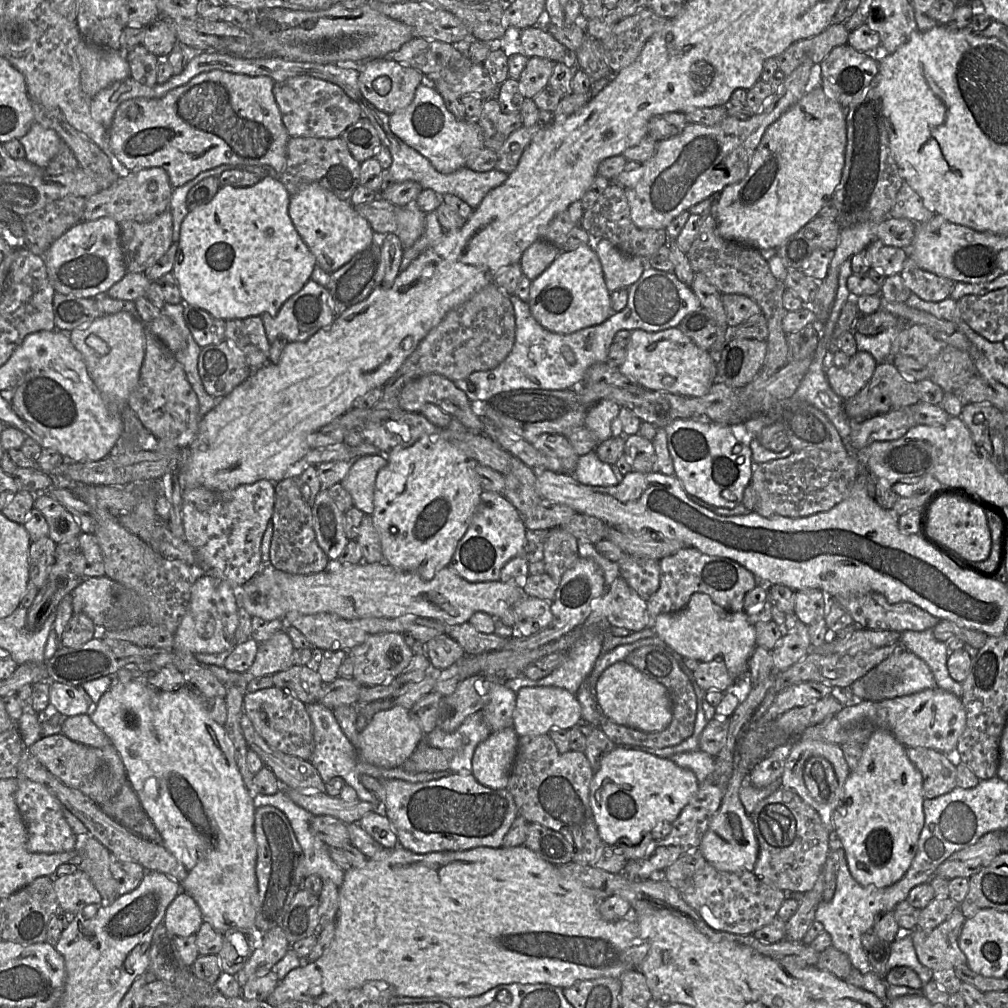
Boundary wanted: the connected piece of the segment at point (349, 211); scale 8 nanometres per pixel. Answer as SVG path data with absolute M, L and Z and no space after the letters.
M318 183L308 184L290 196L288 212L297 232L315 256L316 264L330 275L373 243L373 229L350 201L339 199Z

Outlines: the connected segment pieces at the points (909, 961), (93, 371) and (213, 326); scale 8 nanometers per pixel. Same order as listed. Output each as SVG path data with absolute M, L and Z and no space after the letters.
M902 932L890 943L890 956L886 964L886 974L894 967L906 966L913 969L923 985L932 980L932 971L919 961L911 932Z
M126 311L103 314L90 325L73 329L68 333L72 345L85 360L88 373L109 403L128 404L131 392L136 388L146 351L147 328Z
M185 301L182 303L186 325L200 348L225 340L225 320L215 318L206 310Z

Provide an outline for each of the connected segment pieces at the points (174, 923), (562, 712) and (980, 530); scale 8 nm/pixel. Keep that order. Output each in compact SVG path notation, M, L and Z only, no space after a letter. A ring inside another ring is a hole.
M181 890L167 907L163 923L170 935L187 937L197 934L203 921L196 901Z
M554 686L522 687L517 692L516 707L513 713L515 728L519 737L548 734L552 727L571 729L584 724L581 704L576 694Z
M956 496L939 498L931 507L928 533L962 558L984 563L991 551L991 531L985 512L978 506Z

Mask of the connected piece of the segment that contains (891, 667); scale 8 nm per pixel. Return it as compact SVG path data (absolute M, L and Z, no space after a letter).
M899 645L896 651L849 687L854 699L880 701L911 695L925 689L936 688L928 665L917 655Z

